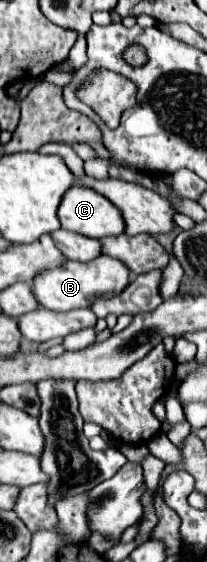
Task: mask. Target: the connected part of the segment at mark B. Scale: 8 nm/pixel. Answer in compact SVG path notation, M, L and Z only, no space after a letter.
M98 256L92 262L72 262L68 260L64 266L46 270L32 282L32 292L36 300L54 312L70 312L76 308L90 308L96 298L108 298L120 294L130 284L130 270L126 264L118 262L110 256Z

